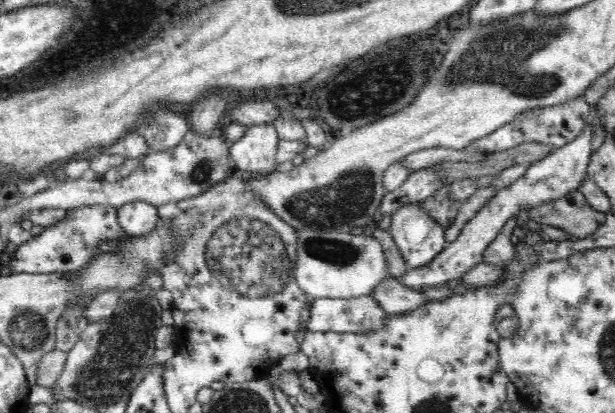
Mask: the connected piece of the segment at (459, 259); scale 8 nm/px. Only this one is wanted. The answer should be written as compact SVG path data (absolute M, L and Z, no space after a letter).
M591 122L583 129L579 137L575 137L571 143L551 151L547 157L533 161L527 171L515 183L509 187L498 190L494 195L463 227L455 241L447 244L438 256L435 256L429 264L406 270L403 277L395 277L403 286L415 291L421 291L423 286L443 286L445 283L460 278L468 269L483 262L483 252L487 246L497 237L501 228L511 217L515 217L519 211L529 214L533 207L545 205L547 201L555 201L559 197L565 197L567 193L580 189L593 151L593 126Z

